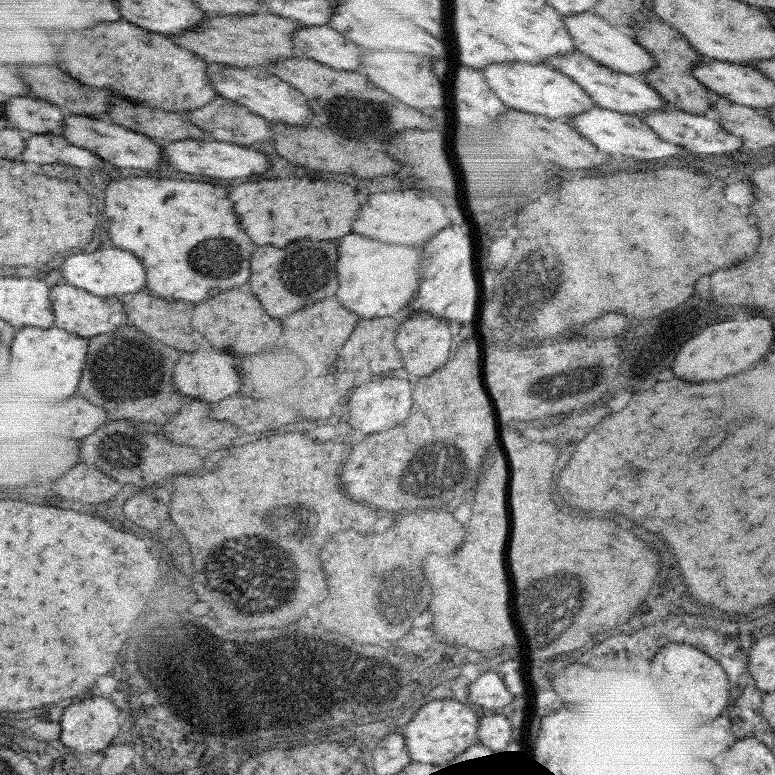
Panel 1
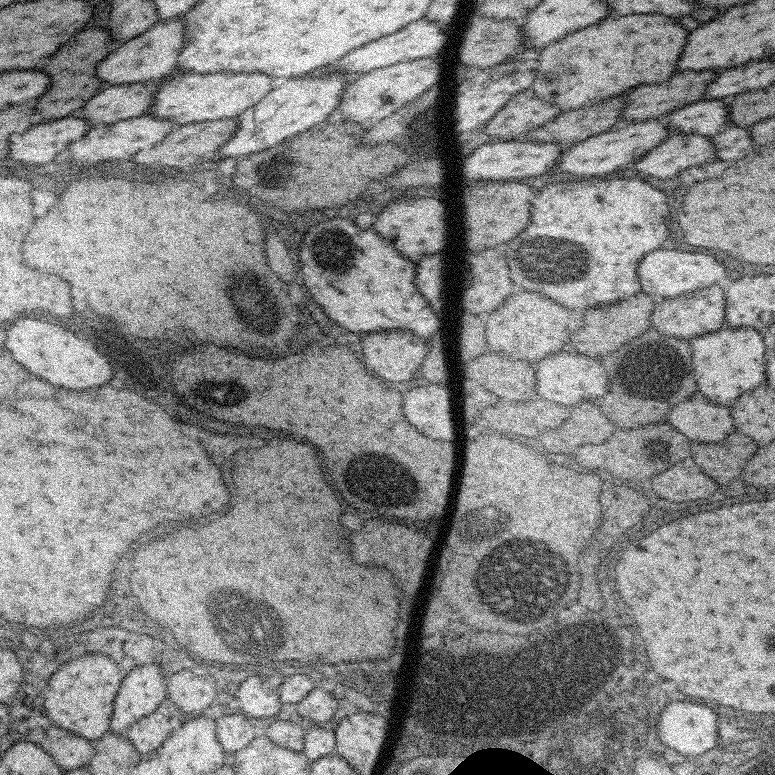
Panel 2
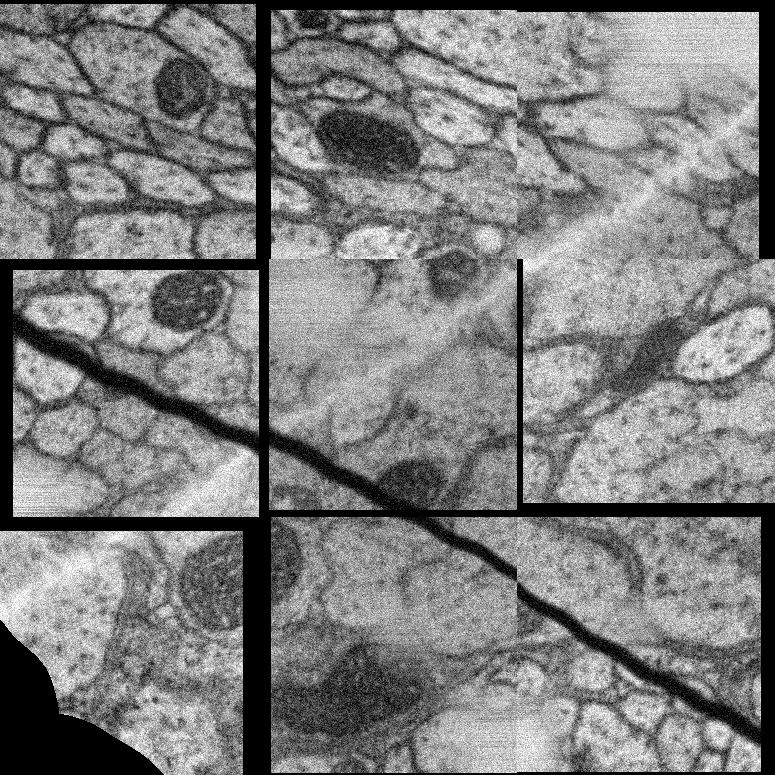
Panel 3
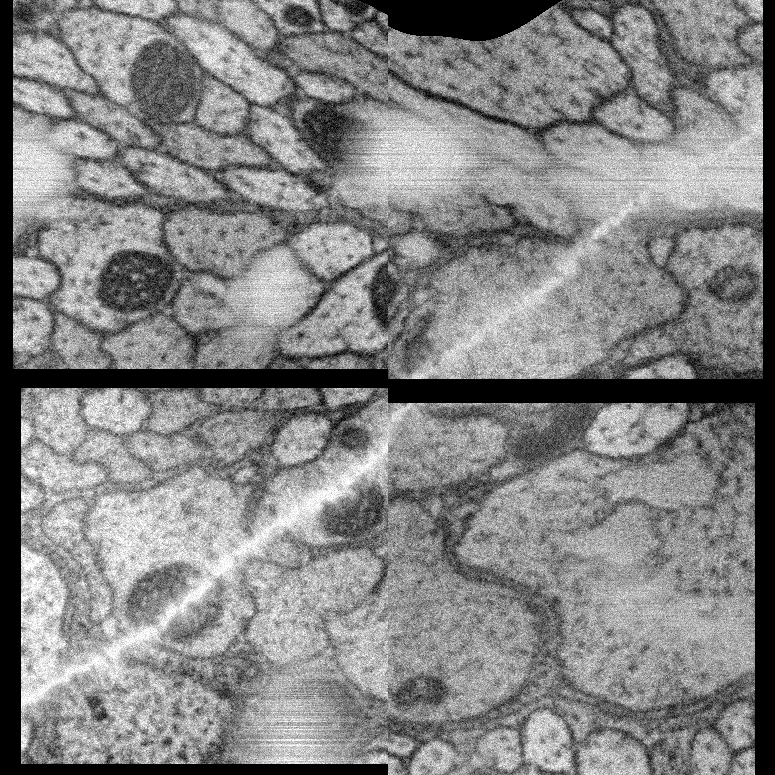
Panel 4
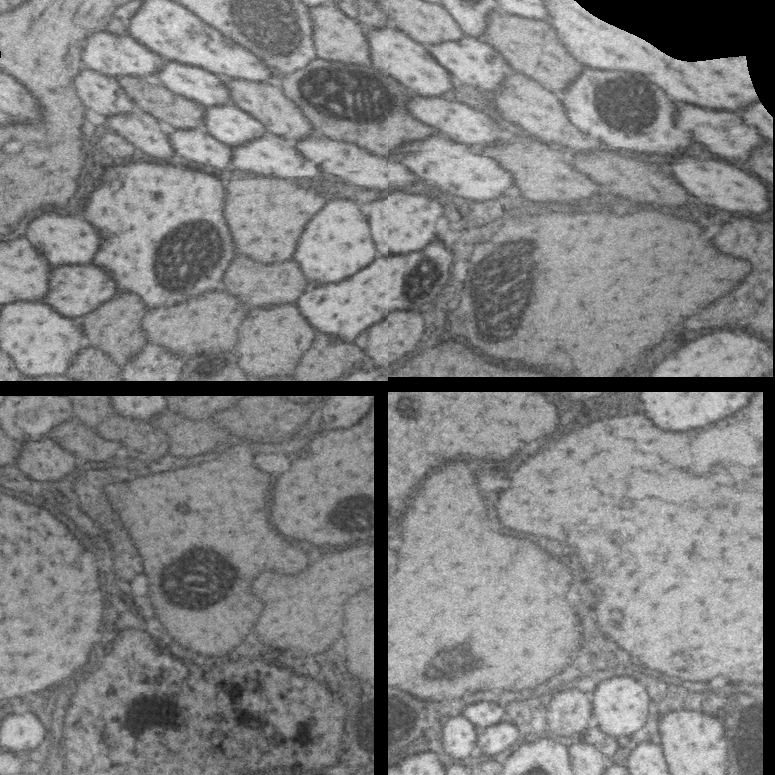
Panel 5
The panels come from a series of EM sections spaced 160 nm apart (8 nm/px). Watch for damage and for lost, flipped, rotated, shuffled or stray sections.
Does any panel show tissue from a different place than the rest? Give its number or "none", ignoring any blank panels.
none

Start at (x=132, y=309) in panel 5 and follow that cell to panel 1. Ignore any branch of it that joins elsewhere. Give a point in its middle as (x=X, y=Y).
(x=169, y=323)

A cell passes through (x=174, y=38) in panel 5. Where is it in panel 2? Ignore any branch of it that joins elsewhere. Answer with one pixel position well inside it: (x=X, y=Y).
(x=751, y=32)

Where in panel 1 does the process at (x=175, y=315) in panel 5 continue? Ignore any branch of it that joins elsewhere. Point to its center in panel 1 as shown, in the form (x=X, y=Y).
(x=232, y=323)

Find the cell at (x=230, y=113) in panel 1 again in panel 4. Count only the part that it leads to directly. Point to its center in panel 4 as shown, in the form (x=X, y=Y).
(x=221, y=109)

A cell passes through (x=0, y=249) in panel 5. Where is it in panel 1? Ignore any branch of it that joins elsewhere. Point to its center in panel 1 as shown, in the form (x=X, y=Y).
(x=23, y=302)

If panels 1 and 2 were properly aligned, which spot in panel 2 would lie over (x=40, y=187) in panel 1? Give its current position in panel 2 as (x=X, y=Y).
(x=728, y=187)

